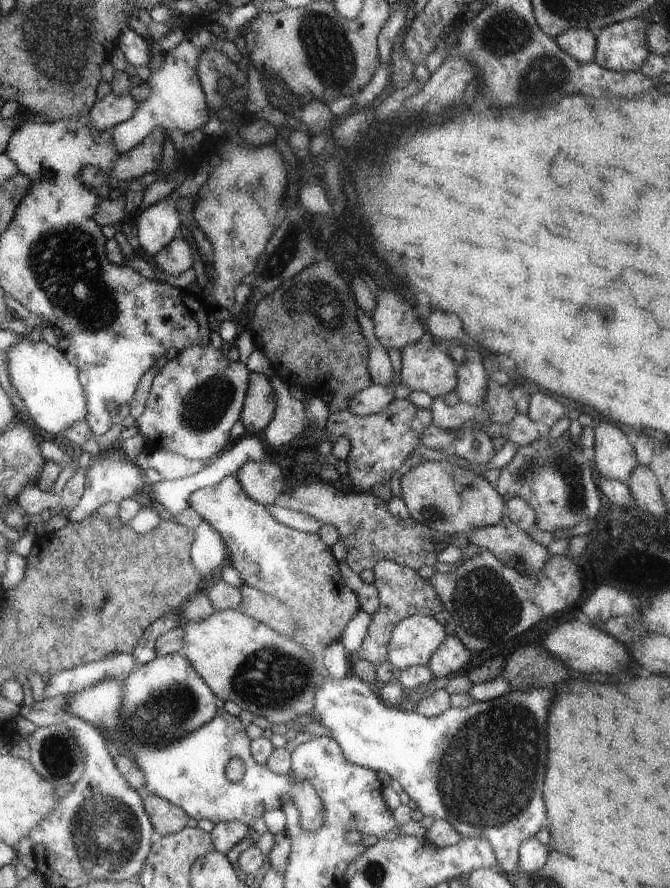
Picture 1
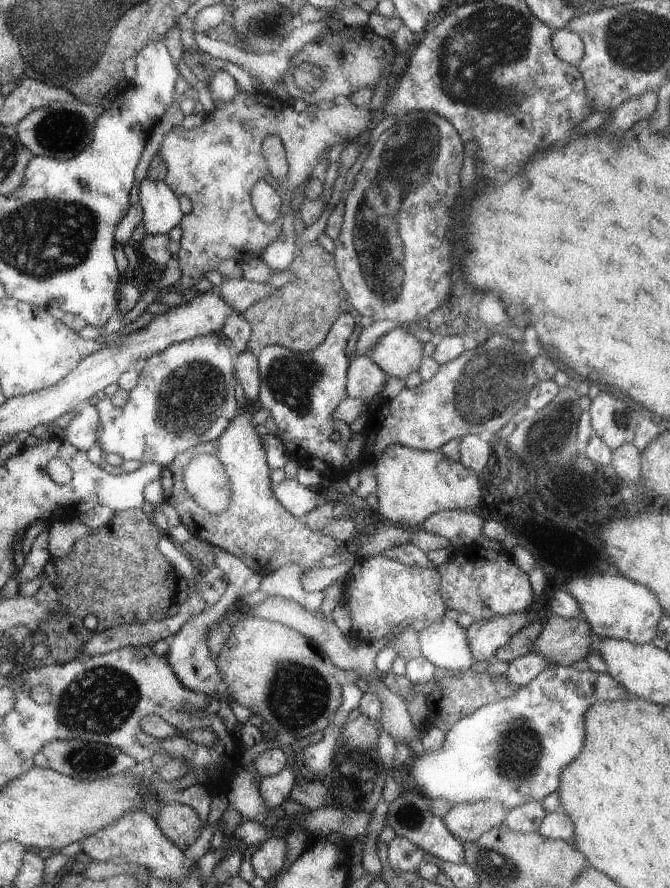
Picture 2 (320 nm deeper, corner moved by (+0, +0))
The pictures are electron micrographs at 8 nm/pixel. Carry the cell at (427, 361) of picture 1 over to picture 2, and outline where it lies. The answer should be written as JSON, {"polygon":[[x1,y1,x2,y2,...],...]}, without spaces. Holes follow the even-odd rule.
{"polygon":[[402,328,383,334,366,354,389,378,404,379,418,370,422,343]]}

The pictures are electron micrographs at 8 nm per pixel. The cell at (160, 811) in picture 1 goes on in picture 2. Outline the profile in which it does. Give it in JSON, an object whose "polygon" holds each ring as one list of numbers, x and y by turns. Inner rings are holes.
{"polygon":[[170,801,159,805,155,824,173,846,184,851,200,833,198,814,190,806]]}

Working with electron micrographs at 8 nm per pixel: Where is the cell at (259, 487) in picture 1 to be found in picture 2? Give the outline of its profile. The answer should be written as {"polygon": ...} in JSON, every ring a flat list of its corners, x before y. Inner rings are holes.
{"polygon":[[283,479,280,484,271,485,271,490,279,504,300,519,314,508,325,503,319,489,302,487,295,479]]}

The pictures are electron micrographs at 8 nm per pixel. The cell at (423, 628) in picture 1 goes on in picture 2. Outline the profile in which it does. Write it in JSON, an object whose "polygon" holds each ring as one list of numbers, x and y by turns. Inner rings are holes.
{"polygon":[[451,619,435,620,425,630,416,632,420,656,435,668,464,671,476,662,468,647,466,629]]}

